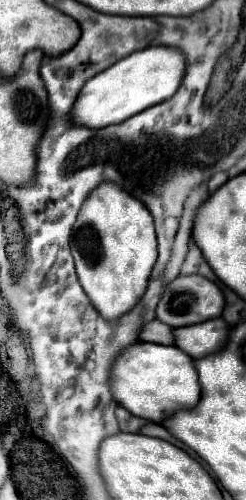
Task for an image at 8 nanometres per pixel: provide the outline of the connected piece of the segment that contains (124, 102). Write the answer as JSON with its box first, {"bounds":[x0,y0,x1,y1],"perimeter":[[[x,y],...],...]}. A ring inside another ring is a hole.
{"bounds":[72,46,186,128],"perimeter":[[[148,46],[146,50],[138,50],[122,58],[108,70],[100,72],[98,76],[94,76],[94,80],[86,82],[86,88],[82,88],[74,104],[72,120],[88,128],[120,124],[126,118],[172,98],[182,84],[184,72],[186,72],[186,56],[178,48]]]}

